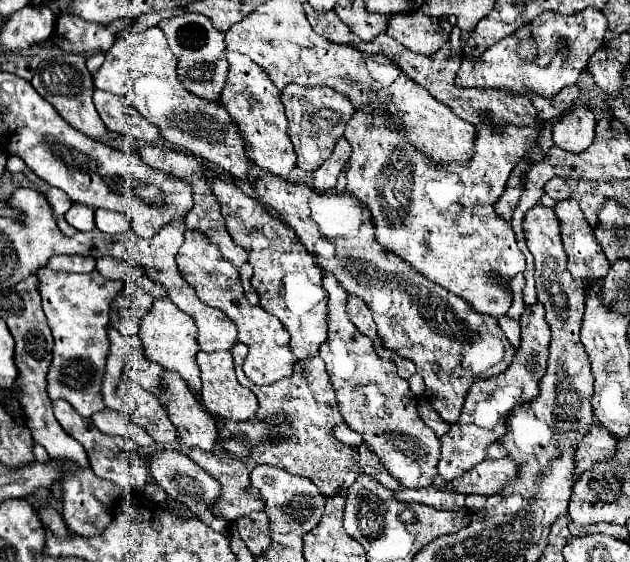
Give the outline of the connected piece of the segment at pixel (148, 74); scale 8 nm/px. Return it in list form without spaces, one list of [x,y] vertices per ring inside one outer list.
[[[155,26],[117,40],[117,44],[107,52],[103,66],[93,76],[93,84],[99,90],[127,96],[143,118],[161,128],[167,142],[217,164],[235,178],[249,178],[251,162],[243,152],[237,126],[227,110],[223,110],[219,102],[205,102],[195,94],[189,94],[181,86],[175,68],[177,60],[167,46],[167,38],[163,30]]]

